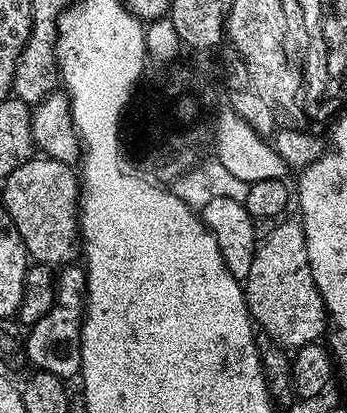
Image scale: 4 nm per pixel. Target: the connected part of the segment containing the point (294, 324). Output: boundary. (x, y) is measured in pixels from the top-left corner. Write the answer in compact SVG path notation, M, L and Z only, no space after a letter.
M297 218L289 219L282 221L287 223L271 226L270 234L257 244L244 290L250 318L255 324L283 347L297 349L317 343L327 334L328 316L320 289L316 289L316 281L312 281L304 229Z

